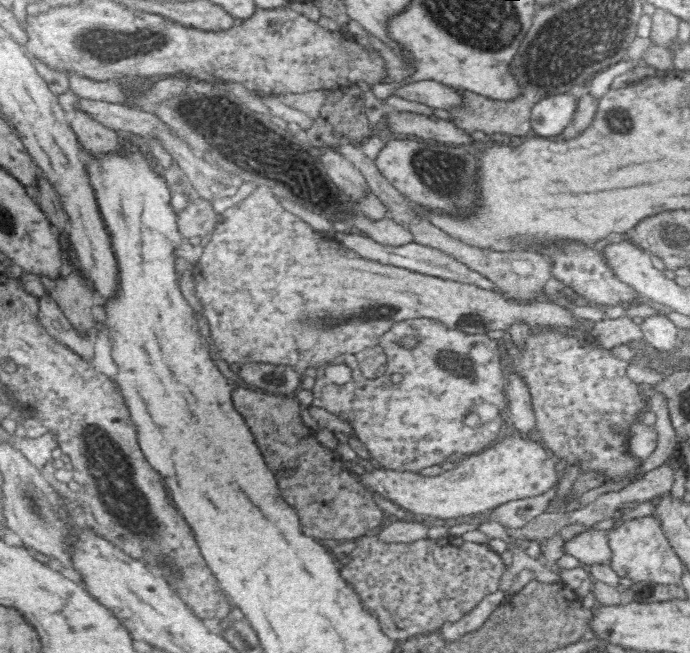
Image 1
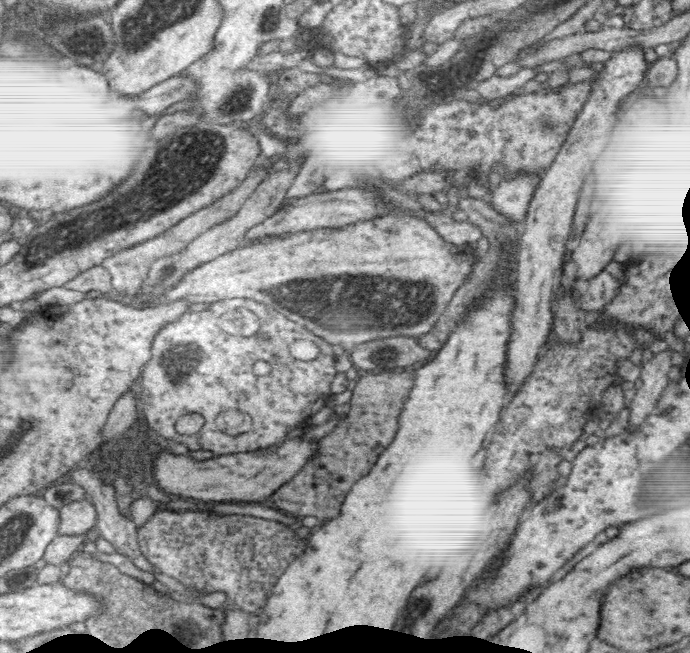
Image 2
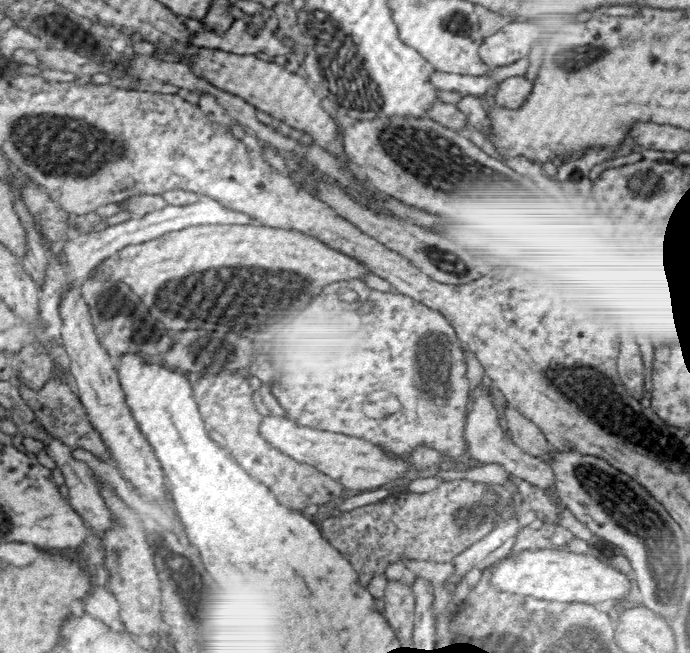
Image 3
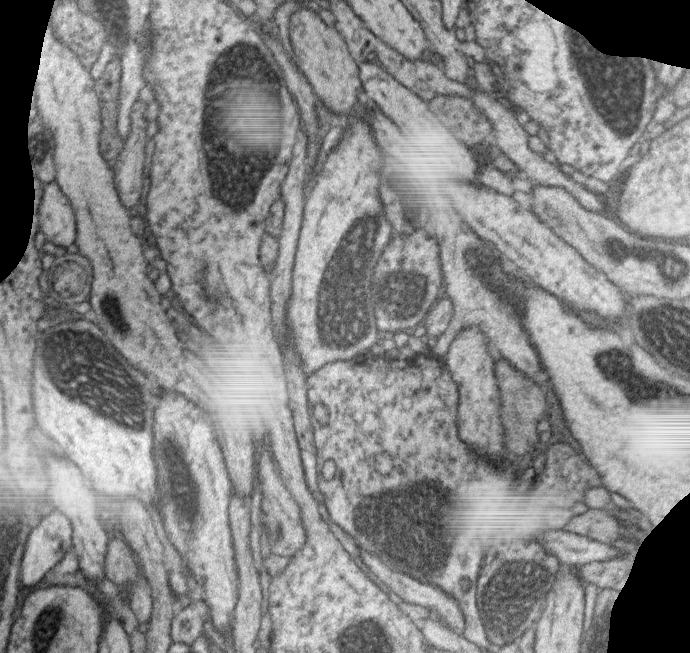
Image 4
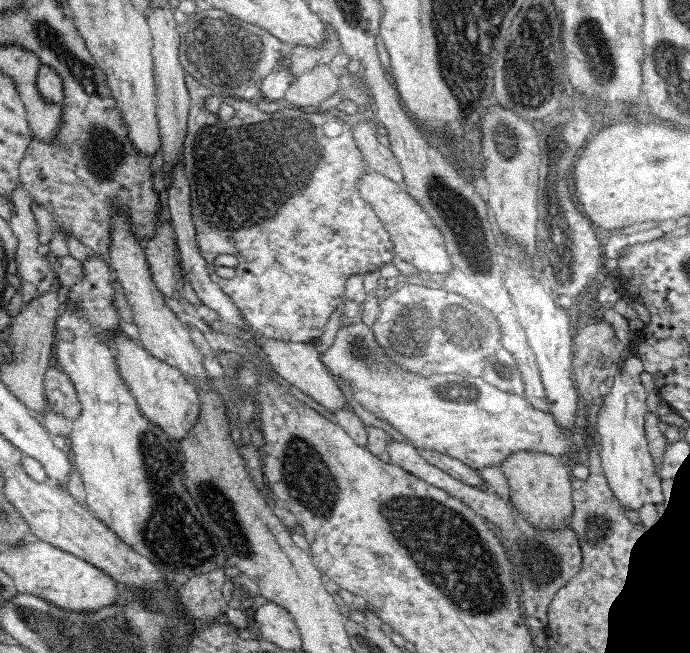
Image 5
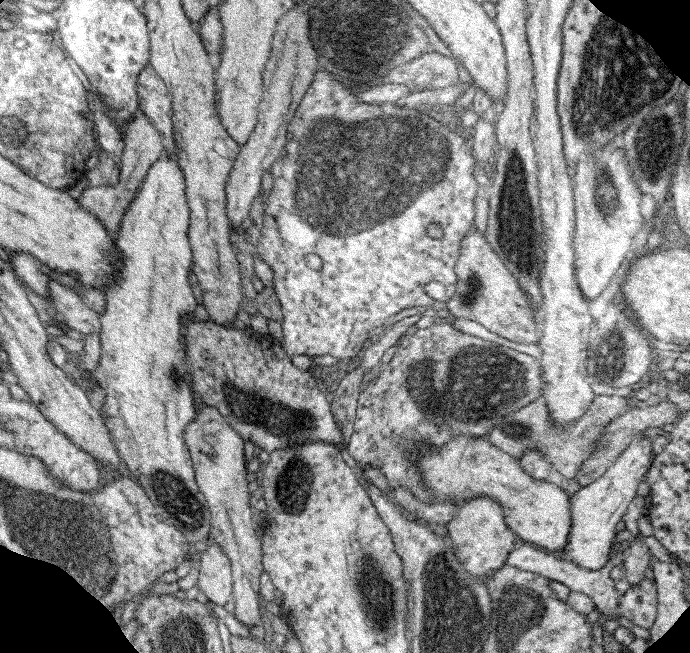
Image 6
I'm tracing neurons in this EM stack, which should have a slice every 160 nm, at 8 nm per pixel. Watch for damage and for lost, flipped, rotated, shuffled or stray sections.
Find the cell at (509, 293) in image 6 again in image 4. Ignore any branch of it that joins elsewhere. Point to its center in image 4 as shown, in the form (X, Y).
(468, 361)

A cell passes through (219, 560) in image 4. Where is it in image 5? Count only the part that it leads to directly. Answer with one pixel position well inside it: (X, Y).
(168, 400)

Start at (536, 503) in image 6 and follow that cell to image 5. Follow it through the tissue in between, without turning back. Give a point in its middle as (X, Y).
(464, 416)

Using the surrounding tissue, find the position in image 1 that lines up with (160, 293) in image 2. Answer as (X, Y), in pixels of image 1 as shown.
(488, 313)

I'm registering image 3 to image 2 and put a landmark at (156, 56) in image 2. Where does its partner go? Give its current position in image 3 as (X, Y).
(424, 33)

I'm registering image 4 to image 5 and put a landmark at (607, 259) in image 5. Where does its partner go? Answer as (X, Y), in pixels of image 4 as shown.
(572, 172)

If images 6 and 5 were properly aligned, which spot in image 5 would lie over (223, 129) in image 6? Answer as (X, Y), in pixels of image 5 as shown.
(131, 174)

